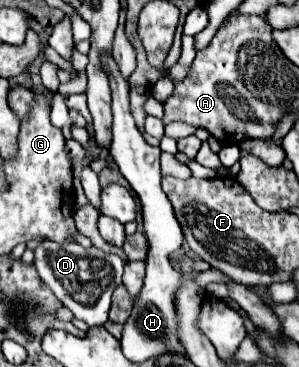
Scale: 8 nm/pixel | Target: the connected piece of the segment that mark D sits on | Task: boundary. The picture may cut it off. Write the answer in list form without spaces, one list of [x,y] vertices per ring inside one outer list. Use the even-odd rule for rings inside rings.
[[[44,240],[34,250],[34,266],[44,286],[48,286],[52,294],[72,310],[76,318],[84,320],[90,328],[106,324],[110,310],[110,296],[114,288],[122,284],[124,260],[120,256],[106,254],[104,250],[94,246],[82,248],[76,242],[60,244],[54,240]],[[86,260],[90,262],[90,266],[86,264]]]

